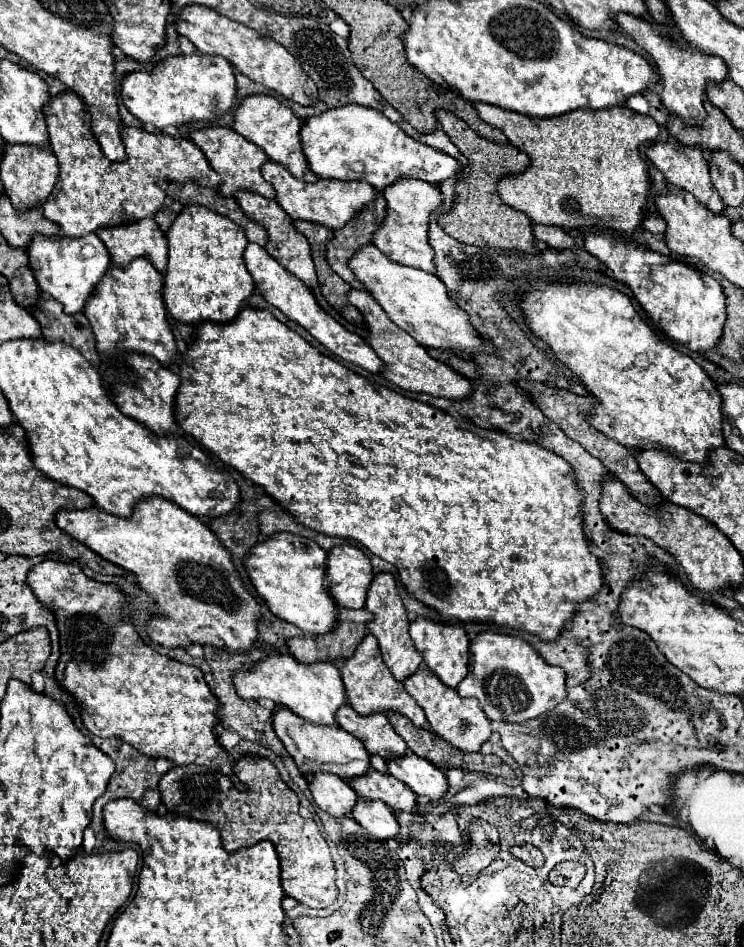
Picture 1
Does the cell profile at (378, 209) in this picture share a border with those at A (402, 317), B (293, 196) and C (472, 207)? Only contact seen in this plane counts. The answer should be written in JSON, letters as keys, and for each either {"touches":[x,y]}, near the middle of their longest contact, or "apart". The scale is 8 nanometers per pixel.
{"A":{"touches":[351,269]},"B":{"touches":[356,212]},"C":"apart"}

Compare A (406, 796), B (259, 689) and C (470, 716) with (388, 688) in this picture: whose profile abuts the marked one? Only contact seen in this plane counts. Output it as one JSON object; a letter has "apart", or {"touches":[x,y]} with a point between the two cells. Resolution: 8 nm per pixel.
{"A":"apart","B":{"touches":[341,680]},"C":{"touches":[415,702]}}

